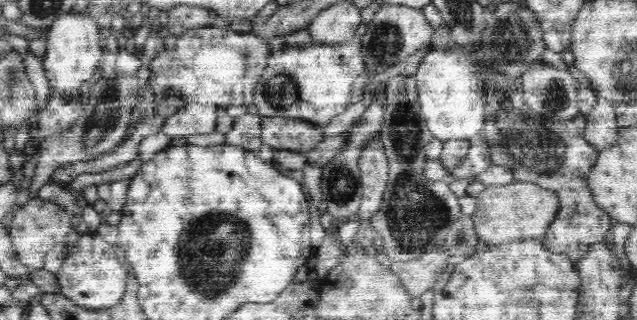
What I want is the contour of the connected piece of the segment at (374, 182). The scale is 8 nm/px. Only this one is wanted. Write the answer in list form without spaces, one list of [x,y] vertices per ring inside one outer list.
[[[372,143],[360,161],[363,188],[357,215],[360,220],[371,220],[380,210],[389,179],[389,164],[383,143]]]

